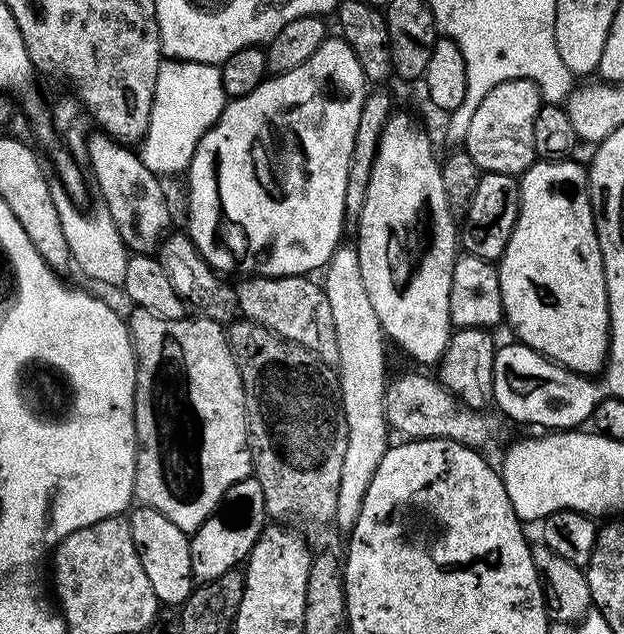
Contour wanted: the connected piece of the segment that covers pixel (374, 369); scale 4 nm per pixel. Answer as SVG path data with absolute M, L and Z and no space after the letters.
M355 246L337 247L323 268L323 275L322 286L334 318L339 353L336 367L348 430L346 458L342 461L342 481L338 481L334 527L343 533L350 533L358 521L358 513L362 513L362 501L366 501L366 489L370 489L370 481L374 481L374 469L378 469L378 461L382 461L390 446L390 428L386 418L386 379L384 383L386 336L362 284Z

